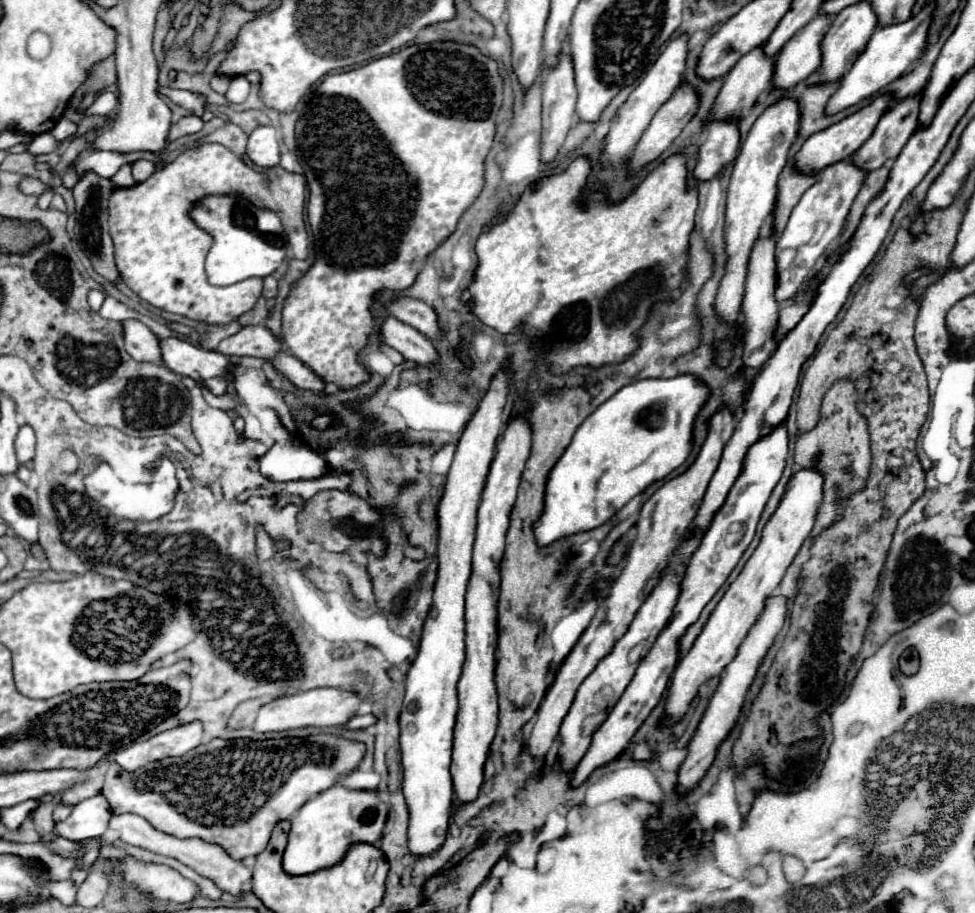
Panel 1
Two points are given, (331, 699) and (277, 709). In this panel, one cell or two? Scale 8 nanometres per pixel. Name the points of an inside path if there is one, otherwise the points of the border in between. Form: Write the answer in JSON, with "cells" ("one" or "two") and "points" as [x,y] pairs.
{"cells":"one","points":[[304,708]]}

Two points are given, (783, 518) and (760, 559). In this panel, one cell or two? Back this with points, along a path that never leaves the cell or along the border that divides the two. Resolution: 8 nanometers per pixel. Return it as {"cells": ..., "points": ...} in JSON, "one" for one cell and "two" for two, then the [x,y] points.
{"cells":"one","points":[[772,539]]}

